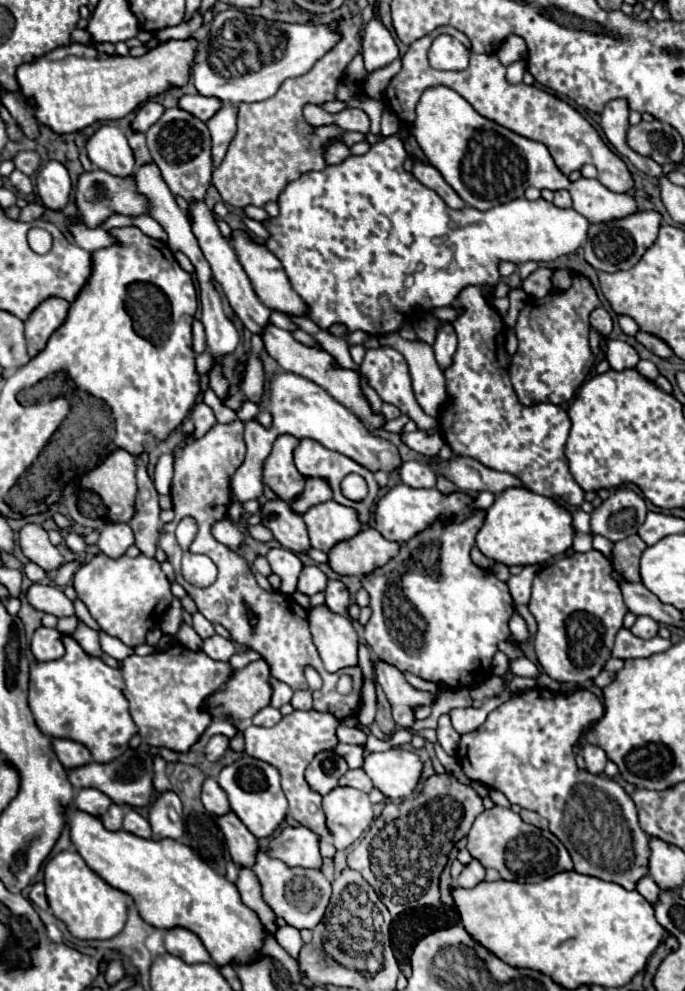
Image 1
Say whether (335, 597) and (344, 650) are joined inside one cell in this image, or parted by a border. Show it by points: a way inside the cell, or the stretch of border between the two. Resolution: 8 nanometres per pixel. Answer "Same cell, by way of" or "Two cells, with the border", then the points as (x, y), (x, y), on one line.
Two cells, with the border (325, 604), (334, 613), (339, 613), (340, 615), (347, 616)

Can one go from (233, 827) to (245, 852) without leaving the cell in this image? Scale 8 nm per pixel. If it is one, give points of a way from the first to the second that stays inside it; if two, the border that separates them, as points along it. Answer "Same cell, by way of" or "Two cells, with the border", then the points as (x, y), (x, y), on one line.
Same cell, by way of (241, 840)

